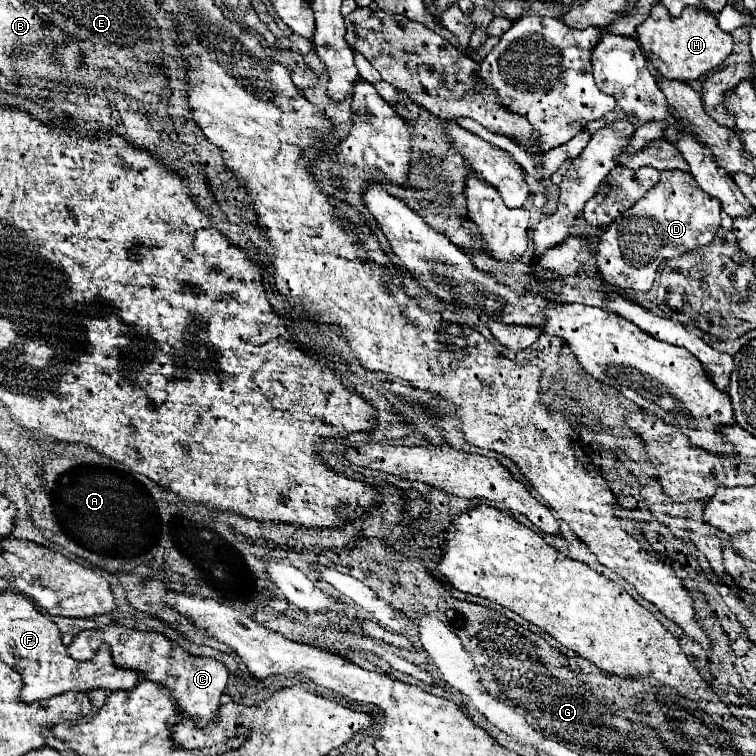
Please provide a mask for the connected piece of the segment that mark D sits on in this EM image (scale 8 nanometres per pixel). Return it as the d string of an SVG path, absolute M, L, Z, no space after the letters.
M679 169L661 171L659 183L647 193L647 197L641 197L631 209L627 209L627 213L621 213L621 217L617 217L599 237L595 249L597 271L605 281L621 289L647 293L661 263L713 241L721 225L719 211L719 199L703 193L689 173Z

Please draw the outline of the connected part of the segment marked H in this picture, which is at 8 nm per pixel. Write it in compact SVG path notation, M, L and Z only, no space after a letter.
M655 3L645 21L637 25L637 41L647 53L653 67L665 79L691 81L707 73L709 69L721 65L733 49L733 39L729 33L719 29L715 17L705 9L683 9L681 17L671 17L663 3Z

